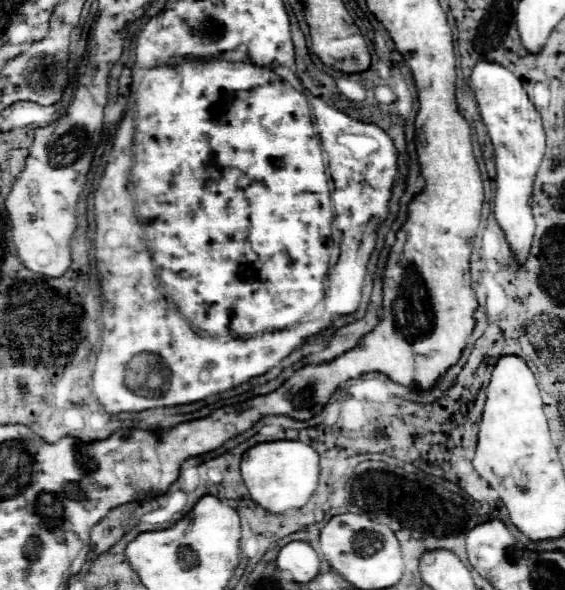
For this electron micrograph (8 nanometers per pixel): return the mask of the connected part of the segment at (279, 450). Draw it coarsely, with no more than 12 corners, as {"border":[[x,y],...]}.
{"border":[[299,440],[251,446],[249,496],[267,512],[301,508],[319,456]]}

